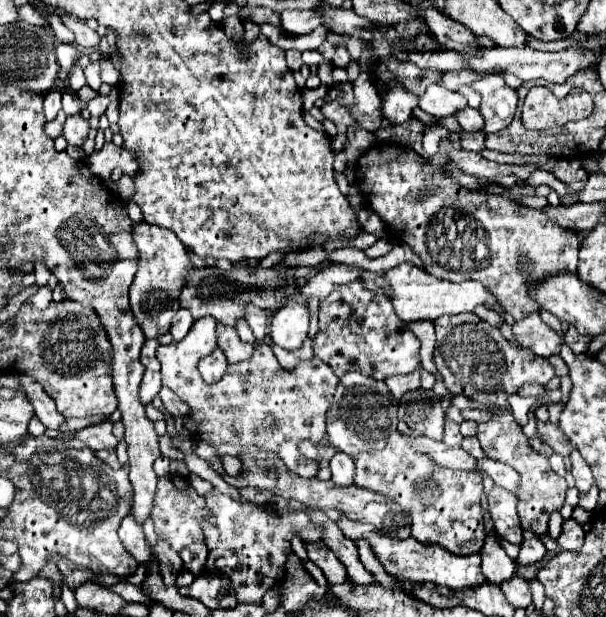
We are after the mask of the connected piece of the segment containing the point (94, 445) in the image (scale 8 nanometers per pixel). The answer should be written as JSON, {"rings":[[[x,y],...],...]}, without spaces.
{"rings":[[[104,422],[100,426],[88,426],[76,432],[60,432],[60,430],[46,430],[48,438],[60,438],[70,448],[84,448],[90,446],[90,450],[116,450],[118,440],[112,434],[112,422]]]}

